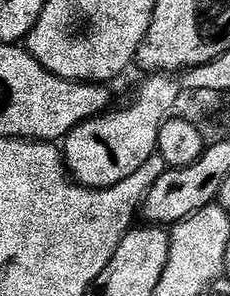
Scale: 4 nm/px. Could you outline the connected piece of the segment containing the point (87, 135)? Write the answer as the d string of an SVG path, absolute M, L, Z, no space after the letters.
M157 73L141 87L141 96L134 103L118 111L106 110L94 119L81 123L63 140L63 158L66 168L76 182L85 187L106 188L118 186L133 173L145 170L145 162L157 154L159 129L174 114L177 87L172 78Z

